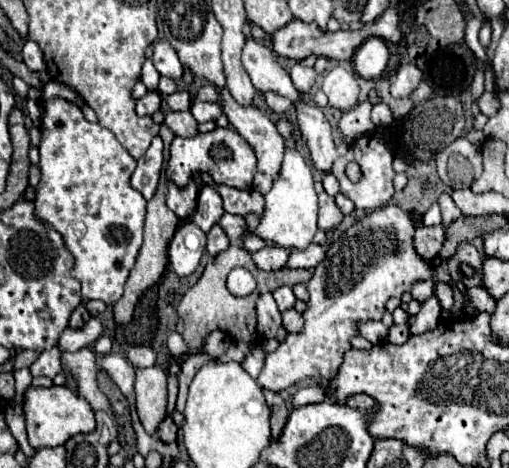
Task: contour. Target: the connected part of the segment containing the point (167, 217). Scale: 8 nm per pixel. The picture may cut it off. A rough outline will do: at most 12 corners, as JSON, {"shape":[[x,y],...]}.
{"shape":[[160,125],[164,164],[148,201],[144,245],[114,305],[124,325],[168,265],[180,219],[166,207],[166,167],[174,135]]}

